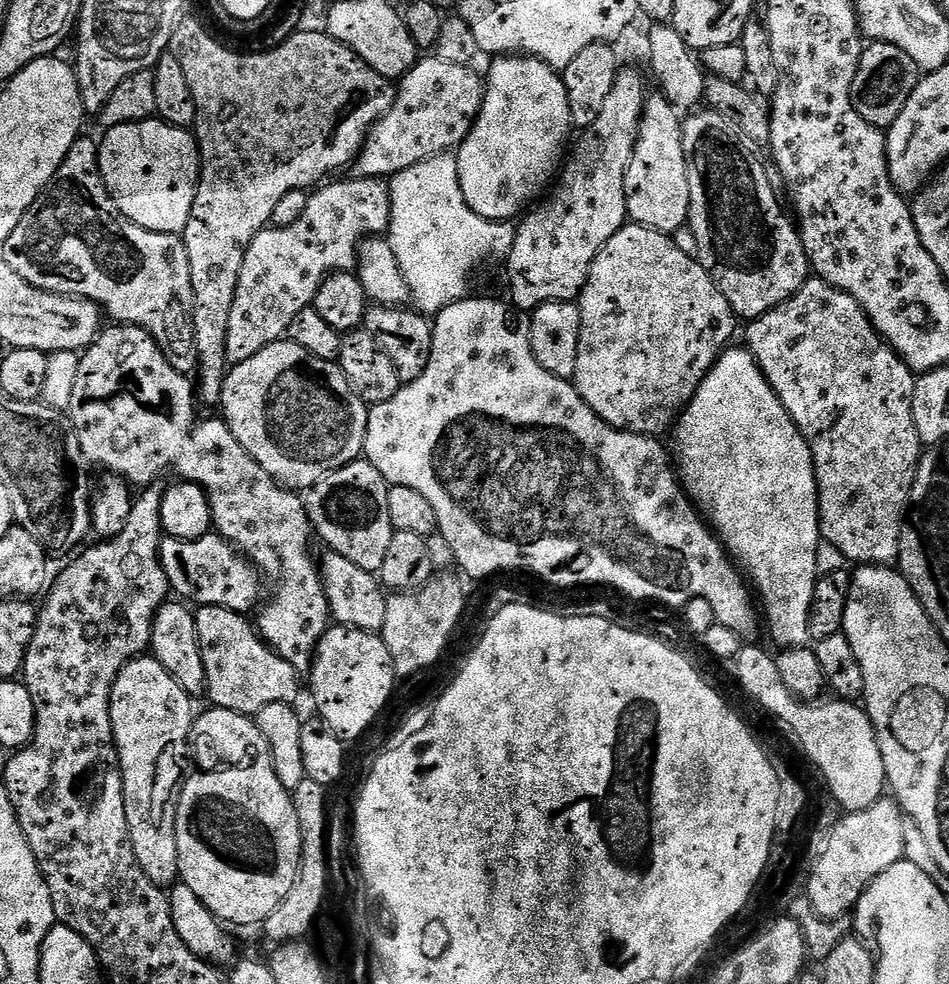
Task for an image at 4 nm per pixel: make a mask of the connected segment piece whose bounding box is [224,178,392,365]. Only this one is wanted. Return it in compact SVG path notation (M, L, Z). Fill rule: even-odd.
M380 178L347 179L340 180L337 184L325 183L317 187L309 195L306 210L302 213L302 218L298 218L298 222L281 228L269 226L250 242L246 258L242 262L242 270L238 274L234 304L230 306L230 326L226 330L224 343L229 365L246 362L246 358L254 358L258 350L273 347L276 341L285 339L290 322L294 322L294 318L302 310L313 307L324 279L333 272L353 271L356 257L360 254L360 243L366 237L387 233L392 209L388 184Z

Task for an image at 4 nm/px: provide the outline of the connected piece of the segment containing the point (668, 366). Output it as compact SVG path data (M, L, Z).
M631 222L625 223L618 230L618 234L614 234L614 238L610 238L610 242L602 246L596 261L592 263L588 281L580 292L578 303L582 326L578 342L578 366L574 377L576 392L590 406L590 410L594 410L594 414L598 414L598 418L602 418L610 426L620 428L623 432L641 432L644 436L659 437L660 432L667 428L669 431L675 425L684 405L692 399L704 376L715 366L720 353L733 343L732 335L736 332L736 324L738 325L738 317L732 311L730 302L726 302L722 290L718 290L714 278L702 267L697 257L682 254L671 235Z

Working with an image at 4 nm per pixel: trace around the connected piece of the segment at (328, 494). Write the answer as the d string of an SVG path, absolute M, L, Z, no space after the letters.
M367 458L351 460L346 466L327 472L302 496L313 533L319 539L321 536L331 551L354 562L354 566L379 573L394 531L388 510L389 487L388 481L378 474L376 467Z

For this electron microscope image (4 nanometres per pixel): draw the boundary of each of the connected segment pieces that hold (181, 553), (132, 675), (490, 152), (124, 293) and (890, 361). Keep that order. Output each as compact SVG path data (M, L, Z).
M209 534L197 540L161 539L160 565L164 568L169 589L175 595L177 592L185 596L180 597L185 601L193 600L188 602L196 606L209 604L248 614L257 607L262 596L262 577L256 565L219 534Z
M141 654L120 667L108 699L112 742L120 756L132 860L140 867L139 875L161 890L175 885L180 875L170 805L178 788L176 747L189 739L194 719L192 704L193 697L178 686L176 679L151 654Z
M500 54L493 60L488 76L486 72L480 113L455 158L470 210L487 220L508 222L519 217L553 183L574 125L564 77L557 69L523 54Z
M81 138L74 142L74 146L66 154L62 166L58 166L54 178L45 186L43 194L36 199L34 206L30 206L30 210L26 210L22 214L22 222L18 222L18 226L14 226L10 238L6 238L6 242L2 246L2 259L6 262L6 266L10 266L10 270L14 270L14 274L18 274L18 278L30 282L36 288L41 288L47 292L57 292L63 296L78 296L82 300L92 300L95 304L100 305L107 317L110 315L116 319L113 321L134 324L137 328L149 332L153 340L156 341L156 345L164 352L164 357L170 362L170 366L174 366L174 370L192 374L199 369L198 342L194 342L194 330L192 329L190 258L186 258L186 246L183 239L170 232L146 230L142 226L130 222L130 218L126 218L126 214L122 214L122 210L118 210L118 206L112 201L112 196L106 190L104 180L100 176L100 149L95 139L92 141Z
M809 278L791 298L779 304L778 307L771 308L757 320L751 321L747 328L746 347L748 351L758 362L760 369L764 371L764 377L770 382L782 406L786 406L790 418L798 426L800 433L804 435L804 441L810 446L810 454L816 471L816 489L820 495L821 537L836 546L845 561L857 560L855 563L860 566L865 564L895 565L900 558L900 535L904 525L904 513L908 511L910 490L914 486L916 467L920 465L922 455L922 445L918 438L918 430L914 426L914 414L912 413L914 386L916 385L916 376L912 369L908 368L904 359L876 333L876 327L870 322L862 306L858 306L855 298L819 278Z

